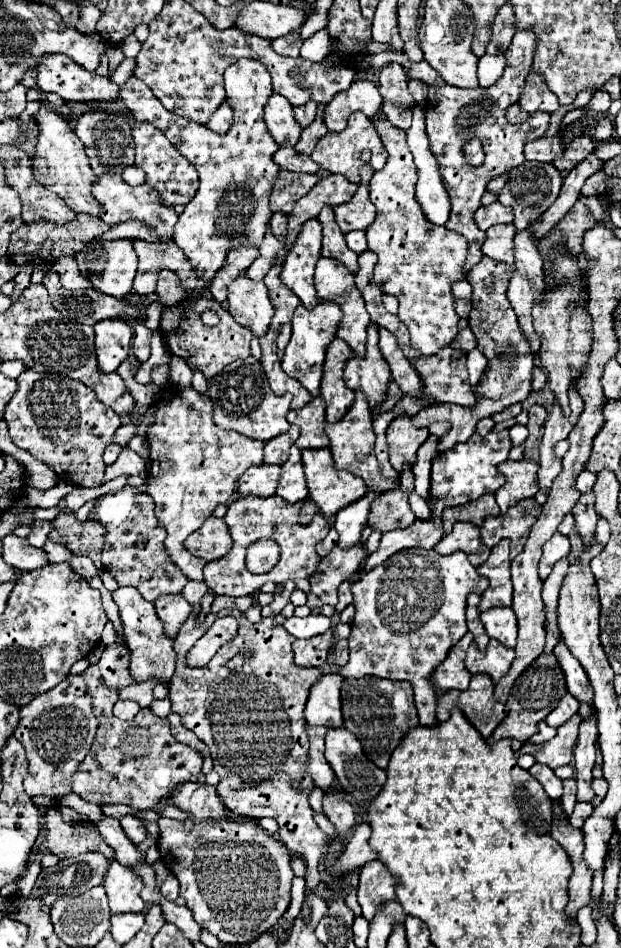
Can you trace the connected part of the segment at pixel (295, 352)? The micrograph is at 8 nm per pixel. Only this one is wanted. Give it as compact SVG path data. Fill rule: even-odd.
M319 303L315 309L305 309L303 305L297 307L295 315L293 315L293 335L291 341L285 349L283 355L283 371L297 379L307 391L311 391L313 397L319 395L319 383L321 383L321 373L323 373L323 361L325 361L325 353L329 343L333 341L333 337L337 335L339 323L341 323L341 309L335 303Z

